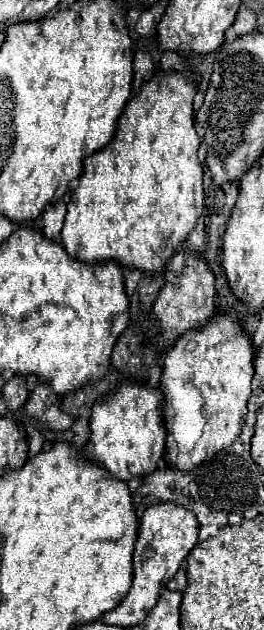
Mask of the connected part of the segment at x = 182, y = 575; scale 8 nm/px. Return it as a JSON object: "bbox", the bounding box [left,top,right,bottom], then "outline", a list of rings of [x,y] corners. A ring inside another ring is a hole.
{"bbox":[167,566,187,592],"outline":[[[181,566],[177,570],[177,574],[167,582],[167,588],[169,590],[181,590],[181,592],[187,588],[187,568],[185,566]]]}

